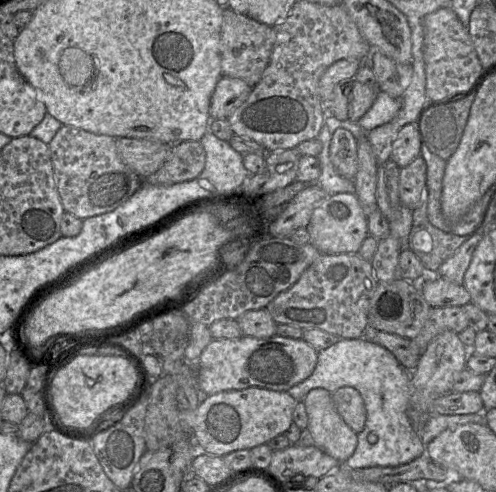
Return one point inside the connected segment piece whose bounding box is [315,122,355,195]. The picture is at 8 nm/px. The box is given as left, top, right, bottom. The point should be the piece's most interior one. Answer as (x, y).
(329, 180)

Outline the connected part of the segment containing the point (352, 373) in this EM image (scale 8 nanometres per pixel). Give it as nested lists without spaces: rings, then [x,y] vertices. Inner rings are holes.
[[[341,338],[337,343],[318,352],[318,361],[313,373],[301,383],[291,387],[287,392],[296,401],[303,400],[308,392],[314,388],[324,388],[330,393],[341,387],[357,389],[365,403],[367,418],[364,429],[357,434],[358,444],[353,455],[344,463],[347,468],[361,469],[371,467],[396,467],[410,463],[426,453],[426,446],[422,443],[419,432],[415,431],[409,418],[411,401],[411,374],[386,348],[364,338]],[[374,432],[378,436],[375,444],[368,442],[367,436]]]

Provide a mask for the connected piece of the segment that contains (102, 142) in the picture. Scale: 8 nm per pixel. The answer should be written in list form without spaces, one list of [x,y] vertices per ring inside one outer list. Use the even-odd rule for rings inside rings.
[[[62,125],[49,144],[58,193],[66,212],[84,220],[111,212],[142,185],[137,175],[119,156],[116,139]]]

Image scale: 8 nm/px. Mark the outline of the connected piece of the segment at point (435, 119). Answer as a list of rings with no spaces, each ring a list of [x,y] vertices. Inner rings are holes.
[[[475,94],[426,110],[420,120],[422,142],[448,160],[457,149],[466,126]]]

